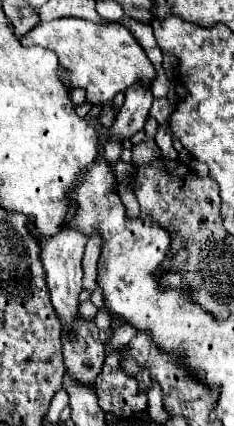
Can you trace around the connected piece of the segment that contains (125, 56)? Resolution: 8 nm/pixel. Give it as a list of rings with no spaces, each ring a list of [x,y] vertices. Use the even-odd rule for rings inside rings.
[[[58,18],[58,20],[46,22],[46,24],[38,24],[28,36],[24,36],[22,44],[24,46],[36,44],[36,46],[42,46],[42,48],[56,52],[60,66],[64,68],[62,82],[68,88],[82,88],[86,92],[86,102],[90,102],[92,106],[108,104],[118,92],[124,92],[132,84],[142,84],[142,88],[150,88],[152,82],[156,80],[156,70],[154,70],[152,62],[148,60],[148,56],[144,54],[144,50],[140,48],[140,44],[136,42],[136,38],[124,26],[120,26],[116,22],[92,24],[92,22],[82,18]]]

